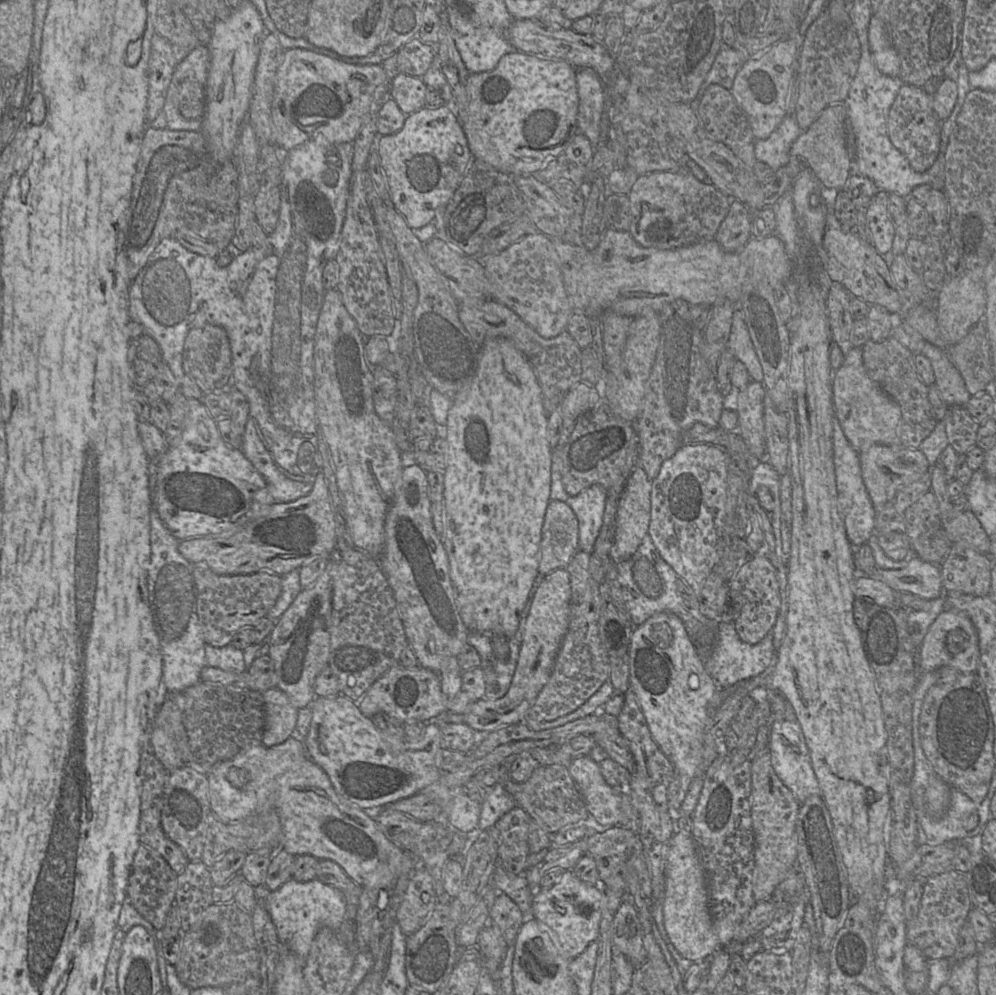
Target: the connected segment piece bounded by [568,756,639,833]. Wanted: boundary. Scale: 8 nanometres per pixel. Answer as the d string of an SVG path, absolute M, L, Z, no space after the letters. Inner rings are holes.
M580 756L573 759L569 773L574 780L579 792L586 802L588 812L595 820L608 828L621 827L638 831L638 812L633 807L631 797L625 796L618 789L608 785L603 778L599 764L589 756Z

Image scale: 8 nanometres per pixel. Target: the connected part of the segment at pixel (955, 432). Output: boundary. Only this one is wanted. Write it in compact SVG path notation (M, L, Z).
M960 406L950 407L943 421L949 444L957 454L967 454L976 445L979 423Z

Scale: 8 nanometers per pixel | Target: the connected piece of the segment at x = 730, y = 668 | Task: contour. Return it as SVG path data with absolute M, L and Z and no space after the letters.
M730 601L728 615L719 620L717 641L712 656L707 662L706 670L720 689L729 688L738 682L760 675L768 667L774 664L776 650L773 646L771 632L760 642L753 645L741 641L734 628L734 624L730 619Z

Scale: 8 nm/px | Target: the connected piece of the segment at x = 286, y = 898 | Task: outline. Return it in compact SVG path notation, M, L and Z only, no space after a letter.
M317 878L307 882L290 879L278 889L267 893L261 902L271 917L281 945L303 962L306 961L314 937L322 927L336 931L347 919L344 894Z

